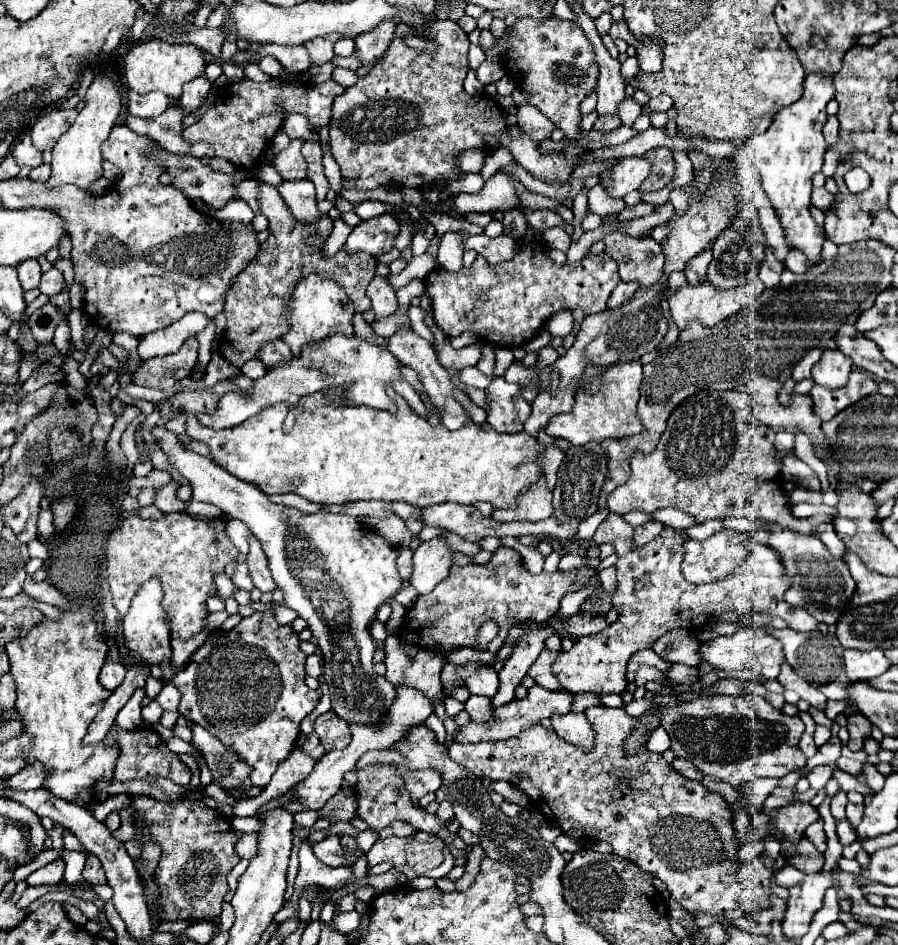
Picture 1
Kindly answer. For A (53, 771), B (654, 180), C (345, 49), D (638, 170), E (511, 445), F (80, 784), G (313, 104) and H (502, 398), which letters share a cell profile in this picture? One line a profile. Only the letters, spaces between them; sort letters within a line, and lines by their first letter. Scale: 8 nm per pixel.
A F
B
C
D
E
G
H

